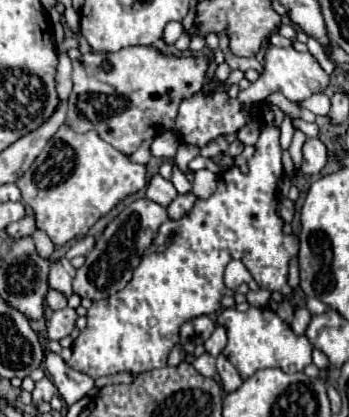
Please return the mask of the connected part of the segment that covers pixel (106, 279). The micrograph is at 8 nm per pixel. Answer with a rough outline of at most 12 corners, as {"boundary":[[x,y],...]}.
{"boundary":[[136,199],[98,237],[74,293],[106,299],[140,263],[166,207]]}

